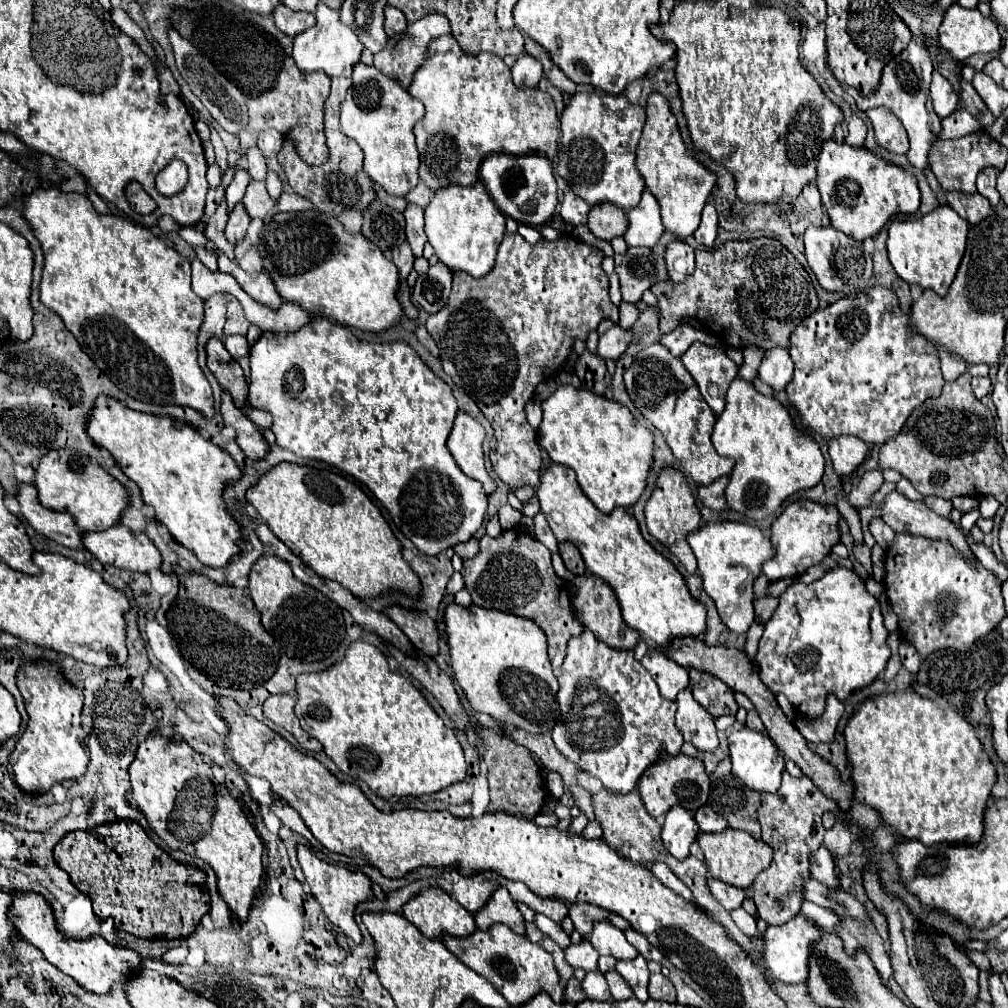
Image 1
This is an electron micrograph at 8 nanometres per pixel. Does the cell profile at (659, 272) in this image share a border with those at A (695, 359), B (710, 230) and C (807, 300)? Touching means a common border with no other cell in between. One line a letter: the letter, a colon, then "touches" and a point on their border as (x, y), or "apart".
A: apart
B: apart
C: touches (659, 281)

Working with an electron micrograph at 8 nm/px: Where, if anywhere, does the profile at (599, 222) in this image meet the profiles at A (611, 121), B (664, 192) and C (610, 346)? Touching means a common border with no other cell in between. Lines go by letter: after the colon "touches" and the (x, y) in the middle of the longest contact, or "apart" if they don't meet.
A: touches (610, 203)
B: apart
C: apart

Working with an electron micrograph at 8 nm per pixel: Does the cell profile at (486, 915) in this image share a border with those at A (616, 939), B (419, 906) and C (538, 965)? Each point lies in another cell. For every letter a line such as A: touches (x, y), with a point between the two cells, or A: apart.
A: apart
B: touches (474, 922)
C: touches (504, 925)

